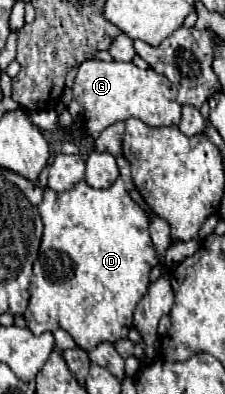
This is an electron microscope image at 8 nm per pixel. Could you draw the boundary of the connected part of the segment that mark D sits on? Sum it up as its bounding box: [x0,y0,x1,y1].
[24,156,158,350]

